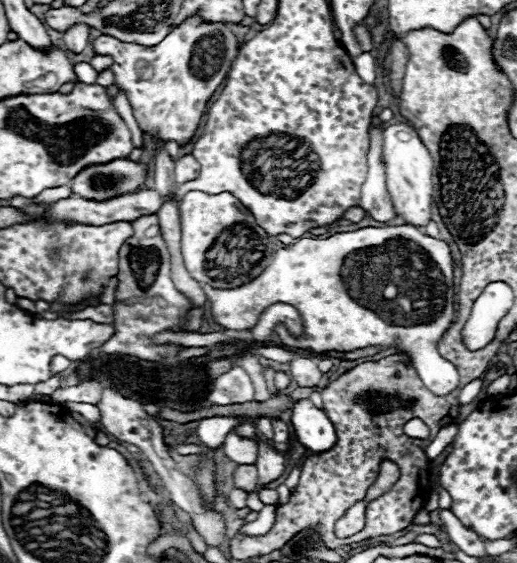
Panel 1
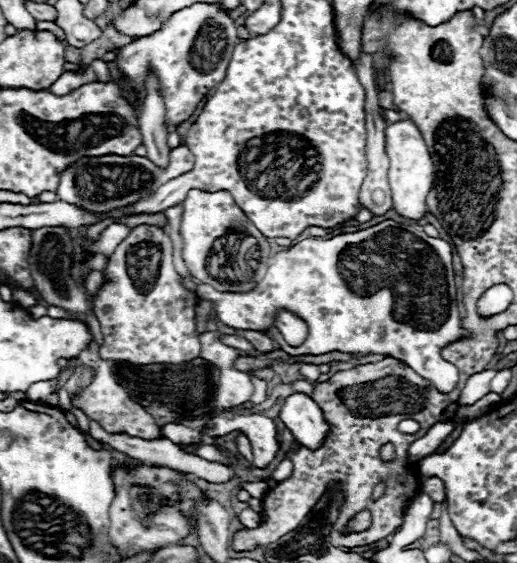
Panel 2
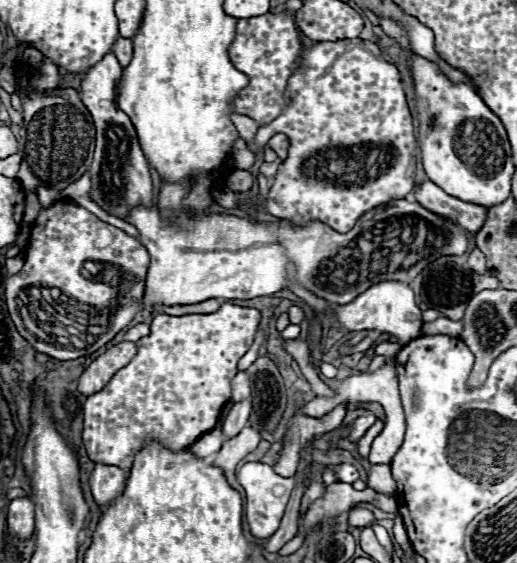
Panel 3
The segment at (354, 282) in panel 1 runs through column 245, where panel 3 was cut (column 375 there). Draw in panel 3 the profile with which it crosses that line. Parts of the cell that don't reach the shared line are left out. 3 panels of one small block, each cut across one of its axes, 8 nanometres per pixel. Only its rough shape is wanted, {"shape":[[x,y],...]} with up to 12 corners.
{"shape":[[378,282],[338,304],[340,328],[418,338],[422,310],[402,282]]}

